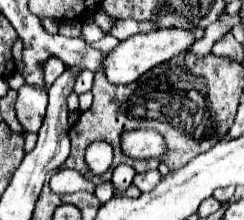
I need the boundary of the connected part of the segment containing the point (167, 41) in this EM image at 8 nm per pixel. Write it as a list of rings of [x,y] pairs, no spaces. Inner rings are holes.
[[[159,29],[143,35],[133,35],[121,41],[113,51],[107,53],[107,59],[103,59],[103,73],[109,83],[129,85],[137,81],[143,73],[147,73],[151,67],[161,65],[179,53],[185,53],[193,45],[193,41],[195,39],[191,31],[185,31],[185,29]]]

